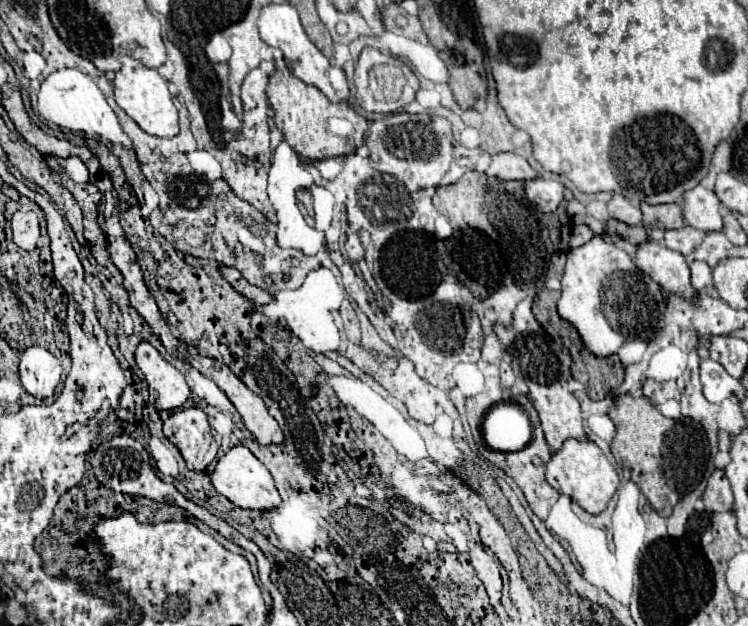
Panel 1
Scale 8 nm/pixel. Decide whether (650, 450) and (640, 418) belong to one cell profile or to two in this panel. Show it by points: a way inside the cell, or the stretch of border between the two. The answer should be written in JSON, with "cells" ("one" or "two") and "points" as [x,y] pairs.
{"cells":"one","points":[[643,434]]}

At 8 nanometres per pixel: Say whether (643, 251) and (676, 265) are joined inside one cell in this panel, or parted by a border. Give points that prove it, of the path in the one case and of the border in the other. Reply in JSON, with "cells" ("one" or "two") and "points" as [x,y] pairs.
{"cells":"one","points":[[645,255]]}

